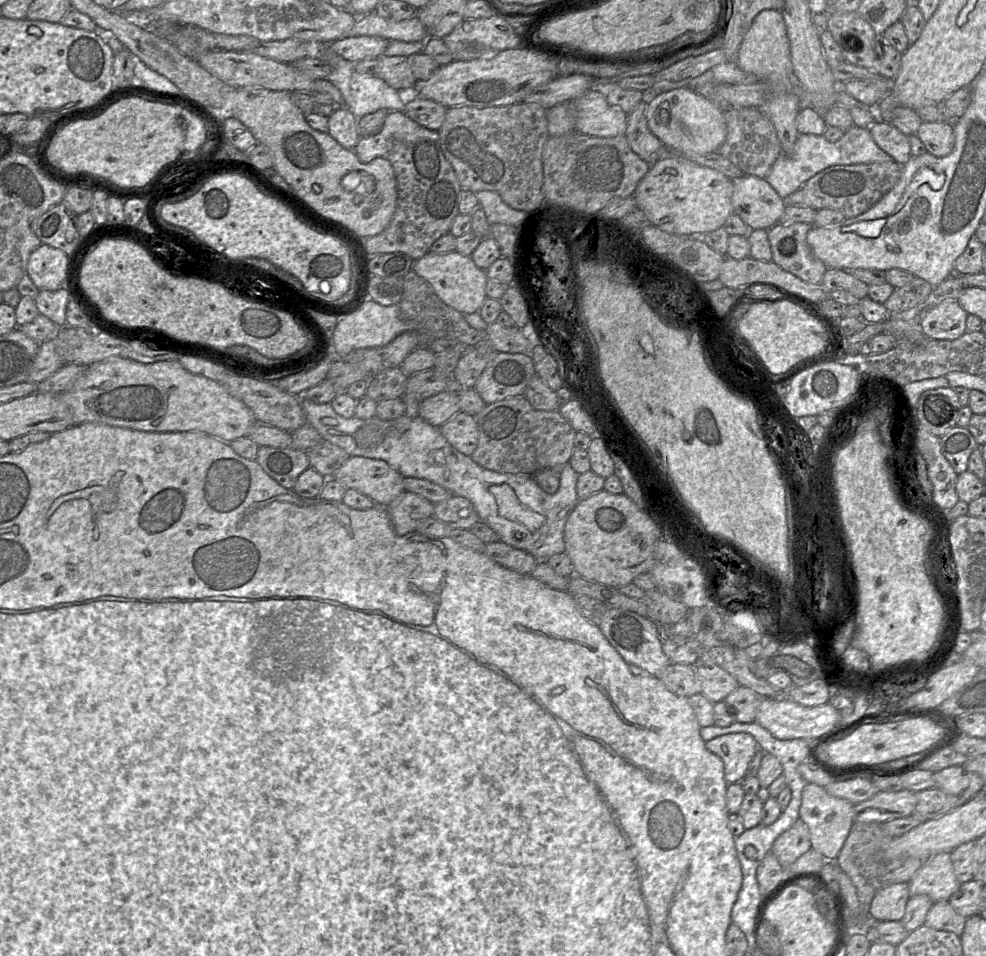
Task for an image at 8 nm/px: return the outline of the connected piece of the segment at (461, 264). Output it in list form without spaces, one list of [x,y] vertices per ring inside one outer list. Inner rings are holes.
[[[456,251],[428,252],[414,260],[412,270],[428,282],[441,301],[463,314],[479,311],[486,299],[486,270],[478,268],[470,256],[461,255]]]

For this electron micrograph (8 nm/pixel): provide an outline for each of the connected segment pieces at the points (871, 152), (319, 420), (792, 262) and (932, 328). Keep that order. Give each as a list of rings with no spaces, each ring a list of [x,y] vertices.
[[[853,125],[836,142],[829,142],[823,135],[799,133],[792,154],[785,155],[781,152],[765,180],[782,199],[785,199],[798,190],[808,179],[830,166],[892,161],[894,161],[893,158],[876,144],[869,128]]]
[[[302,399],[302,407],[307,424],[315,428],[323,440],[342,448],[350,456],[384,460],[404,478],[425,479],[445,488],[454,496],[466,498],[473,504],[480,521],[491,527],[501,542],[529,553],[539,563],[546,563],[552,556],[566,552],[564,531],[569,516],[578,504],[576,485],[579,477],[569,463],[560,468],[559,489],[550,495],[542,490],[533,474],[499,473],[477,464],[471,456],[455,449],[442,435],[440,427],[430,425],[420,416],[411,418],[403,415],[394,420],[382,420],[376,416],[370,419],[356,416],[344,418],[334,411],[330,403],[315,404],[307,399]]]
[[[802,222],[777,223],[768,230],[768,239],[772,251],[772,262],[803,281],[821,285],[823,275],[828,268],[814,255],[807,243],[807,234],[811,227],[811,224]]]
[[[947,299],[927,312],[921,329],[930,339],[955,340],[966,333],[967,316],[957,300]]]

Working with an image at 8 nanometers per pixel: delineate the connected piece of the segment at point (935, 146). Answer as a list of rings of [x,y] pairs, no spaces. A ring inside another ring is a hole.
[[[923,121],[916,132],[927,151],[936,157],[949,155],[954,148],[953,123]]]

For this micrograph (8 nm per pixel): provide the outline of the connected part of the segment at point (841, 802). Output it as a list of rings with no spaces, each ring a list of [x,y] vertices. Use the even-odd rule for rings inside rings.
[[[807,783],[802,791],[799,818],[808,826],[812,849],[828,861],[836,861],[854,824],[854,805],[845,799],[831,796],[822,786]]]

